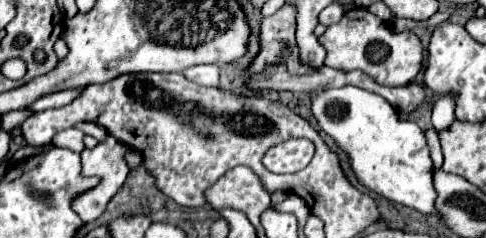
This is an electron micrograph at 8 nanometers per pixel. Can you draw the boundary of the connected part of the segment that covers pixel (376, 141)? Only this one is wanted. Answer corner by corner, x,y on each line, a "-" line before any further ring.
357,86
313,94
311,110
319,126
349,154
357,180
365,188
421,214
437,216
433,162
429,158
425,132
415,122
407,120
407,128
403,128
403,120
385,98

